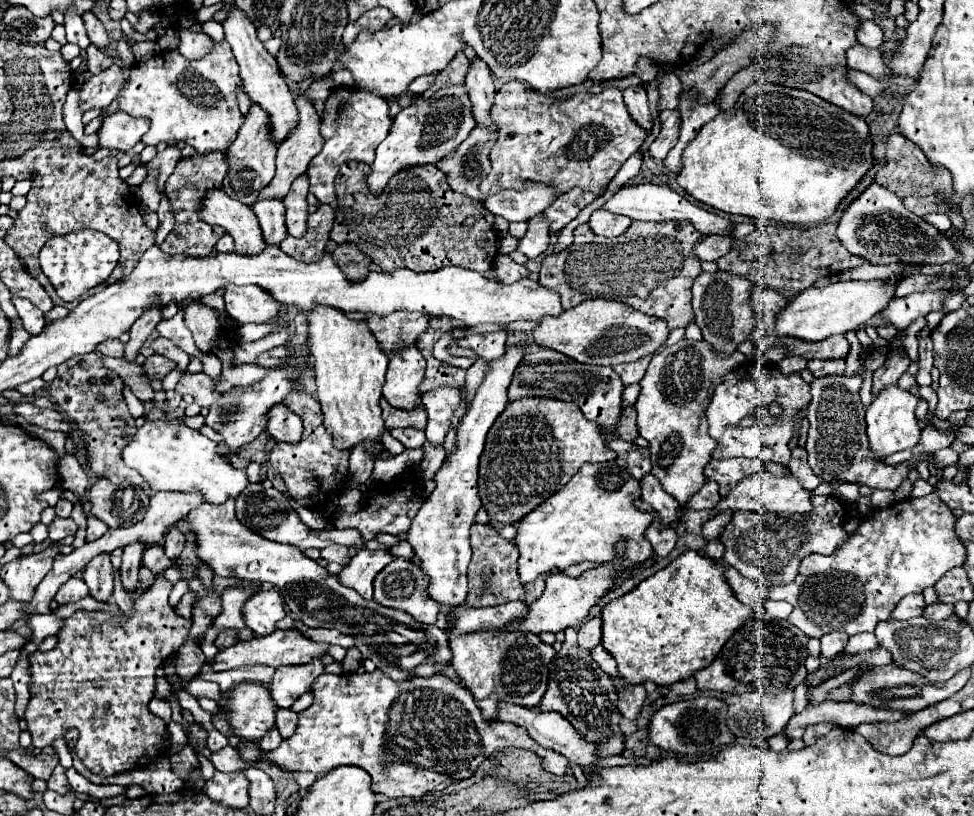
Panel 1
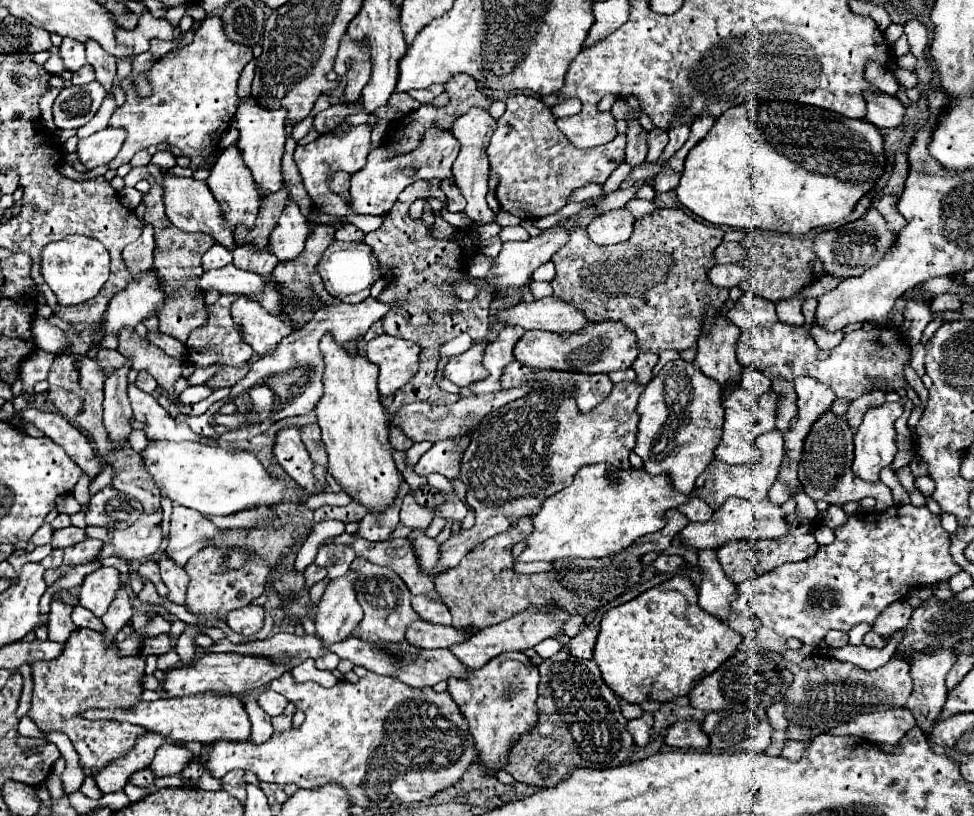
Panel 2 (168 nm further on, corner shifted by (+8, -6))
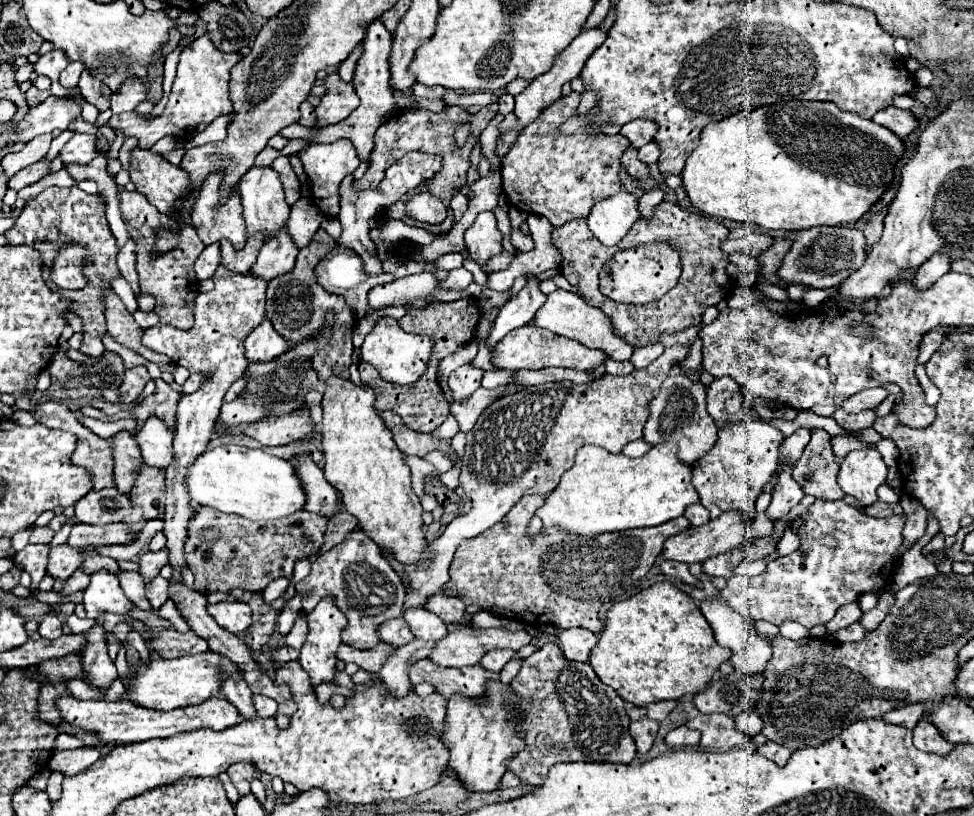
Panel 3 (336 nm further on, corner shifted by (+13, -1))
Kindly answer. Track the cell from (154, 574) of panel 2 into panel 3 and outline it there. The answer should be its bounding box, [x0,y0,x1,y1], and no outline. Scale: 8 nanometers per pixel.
[146,577,168,609]

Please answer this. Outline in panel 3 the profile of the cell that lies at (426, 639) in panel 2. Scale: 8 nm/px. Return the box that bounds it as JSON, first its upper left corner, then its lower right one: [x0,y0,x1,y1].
[380,619,414,647]

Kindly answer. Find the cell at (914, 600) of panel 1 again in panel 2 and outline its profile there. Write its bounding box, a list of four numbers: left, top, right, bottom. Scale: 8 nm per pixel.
[873,600,913,636]

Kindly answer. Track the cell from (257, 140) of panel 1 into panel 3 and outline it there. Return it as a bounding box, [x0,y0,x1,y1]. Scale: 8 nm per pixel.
[192,173,246,249]

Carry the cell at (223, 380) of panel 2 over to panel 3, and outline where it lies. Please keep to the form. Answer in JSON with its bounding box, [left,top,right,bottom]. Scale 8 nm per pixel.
[182,373,206,393]

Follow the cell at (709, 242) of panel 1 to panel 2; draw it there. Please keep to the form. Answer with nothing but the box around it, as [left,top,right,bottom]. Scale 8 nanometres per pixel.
[715,242,749,264]

